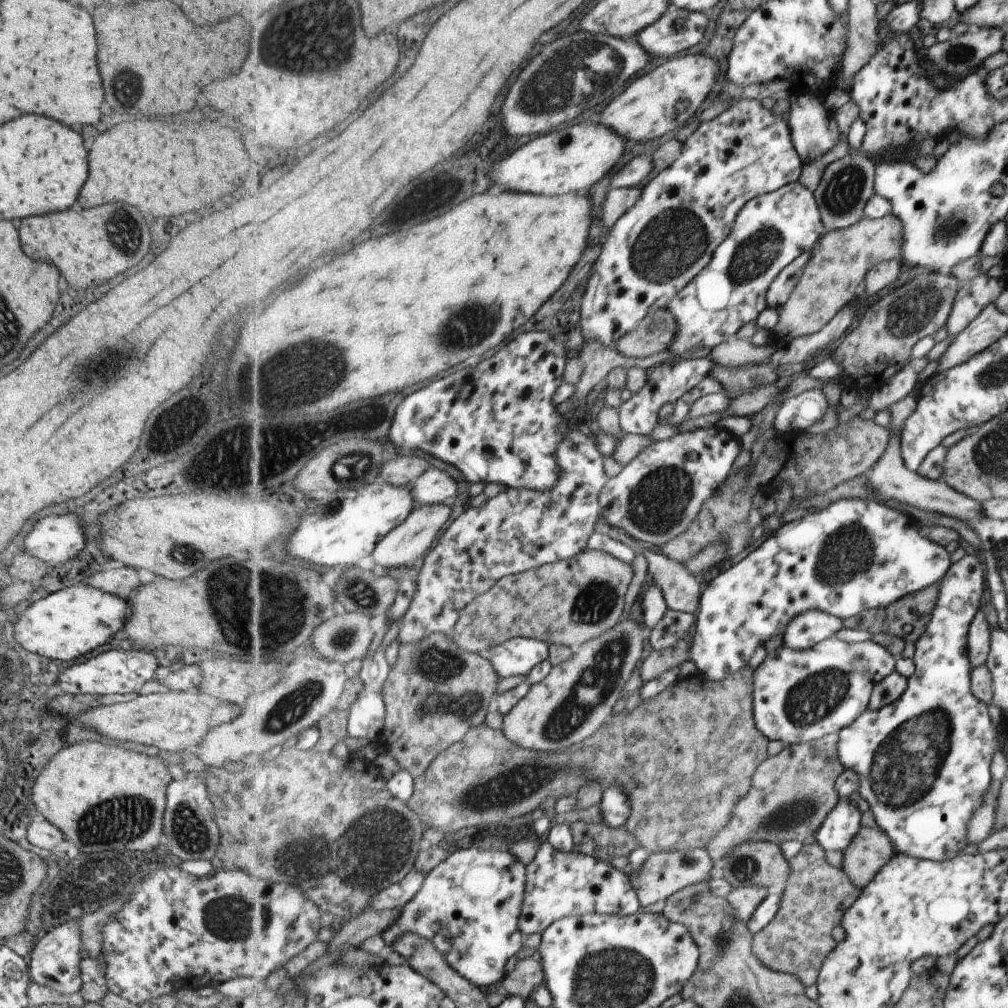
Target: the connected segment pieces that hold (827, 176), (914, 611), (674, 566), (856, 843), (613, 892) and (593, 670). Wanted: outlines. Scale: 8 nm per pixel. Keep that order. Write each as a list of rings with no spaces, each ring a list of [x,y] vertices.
[[[853,150],[829,164],[824,170],[814,195],[818,200],[827,232],[849,228],[867,217],[865,212],[867,203],[877,194],[874,189],[876,165],[877,161],[867,156],[865,152]]]
[[[938,582],[918,590],[917,593],[907,595],[886,609],[867,609],[860,615],[843,620],[846,627],[868,630],[870,633],[884,632],[893,636],[899,636],[905,642],[915,642],[925,632],[930,622],[930,614],[934,610],[934,604],[938,597]]]
[[[643,550],[649,562],[648,572],[662,588],[669,609],[687,614],[697,614],[700,609],[701,584],[683,564],[653,550]]]
[[[862,826],[851,846],[843,852],[843,869],[855,884],[864,887],[896,852],[894,842],[885,831]]]
[[[545,840],[539,844],[538,853],[526,869],[528,882],[519,921],[525,936],[532,932],[542,933],[563,917],[593,913],[625,916],[639,912],[640,900],[629,874],[597,857],[575,850],[560,852]]]
[[[623,619],[605,634],[586,642],[581,648],[576,648],[568,661],[551,668],[549,674],[542,681],[532,685],[515,708],[503,716],[502,729],[508,740],[526,749],[557,752],[571,749],[579,742],[593,737],[610,720],[617,700],[622,698],[625,684],[629,682],[637,664],[643,660],[643,639],[647,634],[633,620]]]

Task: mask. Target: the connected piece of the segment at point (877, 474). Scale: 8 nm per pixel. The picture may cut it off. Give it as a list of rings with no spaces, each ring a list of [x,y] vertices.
[[[917,392],[909,393],[898,403],[892,404],[889,425],[891,428],[890,445],[882,456],[882,460],[877,462],[874,468],[867,474],[869,477],[868,482],[876,492],[879,492],[887,499],[895,499],[899,502],[910,504],[915,506],[915,508],[919,508],[919,510],[928,510],[929,512],[951,516],[951,518],[957,518],[957,520],[961,520],[961,522],[967,525],[987,519],[980,504],[974,499],[955,492],[941,480],[936,481],[925,478],[923,475],[917,474],[915,471],[909,470],[908,466],[905,466],[902,455],[902,430],[906,420],[915,412],[916,397]]]

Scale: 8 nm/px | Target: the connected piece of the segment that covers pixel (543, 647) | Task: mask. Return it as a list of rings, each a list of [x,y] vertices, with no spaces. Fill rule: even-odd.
[[[517,637],[495,645],[486,653],[500,678],[529,674],[537,664],[549,658],[549,645],[541,639]]]

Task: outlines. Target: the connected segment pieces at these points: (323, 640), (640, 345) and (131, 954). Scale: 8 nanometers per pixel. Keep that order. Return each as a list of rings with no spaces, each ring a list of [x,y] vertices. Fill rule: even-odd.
[[[347,612],[324,622],[315,630],[313,647],[339,662],[363,660],[375,638],[371,631],[371,616],[363,612]]]
[[[669,309],[651,312],[639,328],[618,342],[618,351],[627,358],[650,357],[670,350],[679,334],[676,316]]]
[[[164,867],[152,871],[141,884],[136,884],[137,888],[133,889],[132,894],[123,904],[121,910],[110,917],[103,924],[101,934],[103,943],[100,948],[101,955],[104,956],[106,969],[104,978],[102,979],[107,986],[113,991],[113,994],[121,996],[125,1000],[132,1002],[135,1006],[157,998],[161,994],[175,992],[179,989],[195,990],[204,986],[215,987],[219,983],[237,977],[253,977],[264,978],[266,980],[277,979],[281,976],[283,967],[293,956],[301,954],[309,944],[313,944],[319,936],[319,928],[321,928],[321,910],[305,896],[305,893],[300,888],[294,885],[275,880],[268,880],[262,875],[258,877],[251,876],[248,872],[235,870],[234,868],[224,868],[223,870],[212,870],[207,875],[195,877],[179,870],[177,867]]]

